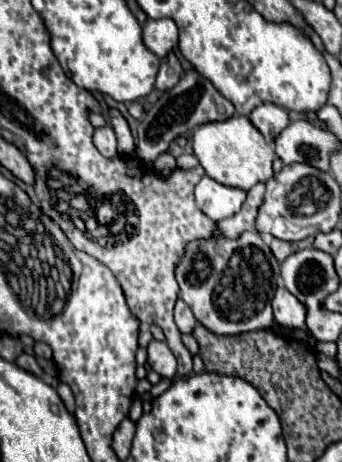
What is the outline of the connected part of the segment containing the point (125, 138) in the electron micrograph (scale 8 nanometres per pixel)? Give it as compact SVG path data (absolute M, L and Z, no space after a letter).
M111 110L111 124L119 140L119 154L133 154L133 136L127 126L127 120L117 110Z

